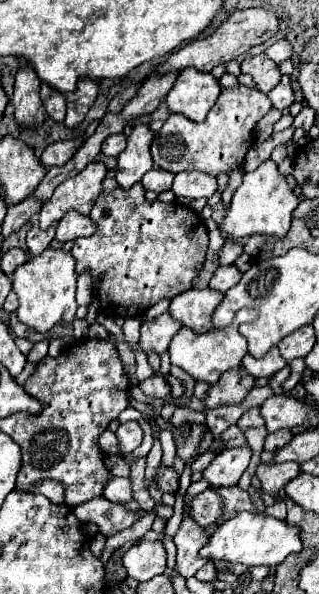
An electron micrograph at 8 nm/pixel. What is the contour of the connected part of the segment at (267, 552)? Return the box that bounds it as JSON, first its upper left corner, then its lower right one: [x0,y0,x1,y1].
[200,513,302,569]

